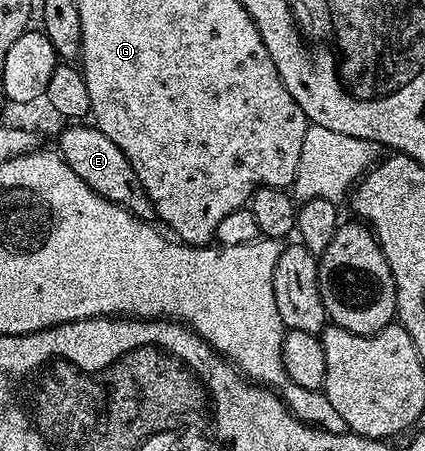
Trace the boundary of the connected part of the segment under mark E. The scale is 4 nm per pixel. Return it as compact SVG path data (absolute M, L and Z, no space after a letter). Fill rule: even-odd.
M67 126L59 136L57 151L69 166L69 170L73 170L73 174L77 174L77 178L81 178L81 182L85 182L89 190L101 194L101 198L129 210L139 220L154 221L155 204L149 198L149 194L145 194L141 178L137 178L137 170L129 166L129 158L121 154L120 148L100 128L79 127L83 126Z

